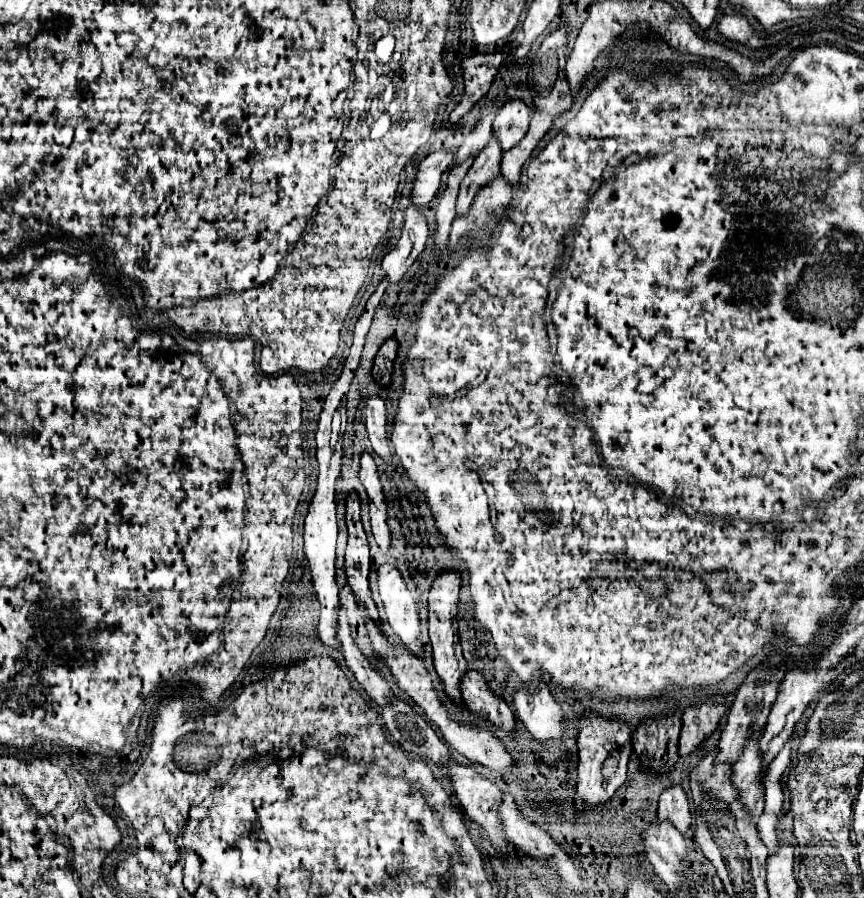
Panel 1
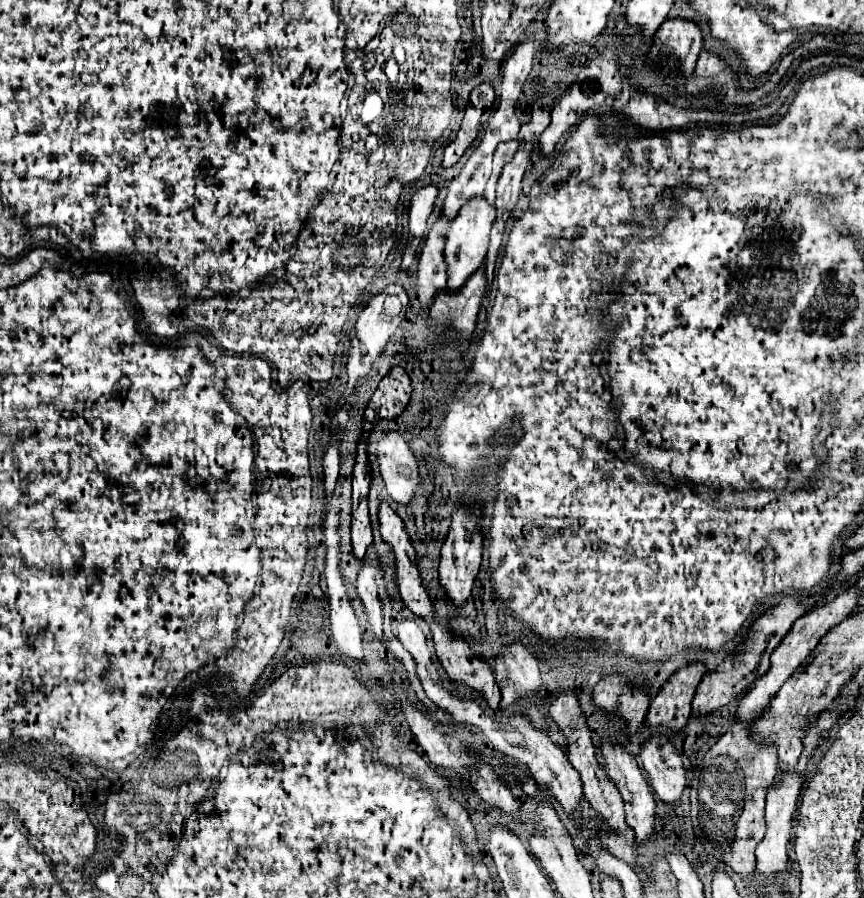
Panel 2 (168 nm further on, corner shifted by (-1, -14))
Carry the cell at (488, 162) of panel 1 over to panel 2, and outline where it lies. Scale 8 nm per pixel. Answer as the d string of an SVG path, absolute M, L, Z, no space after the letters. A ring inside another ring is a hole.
M484 195L470 199L460 213L456 215L456 219L450 225L448 237L446 237L446 249L444 249L444 257L448 263L448 289L458 289L464 285L464 281L482 265L486 251L488 251L488 243L490 243L490 229L496 221L496 209L494 205L490 205Z

